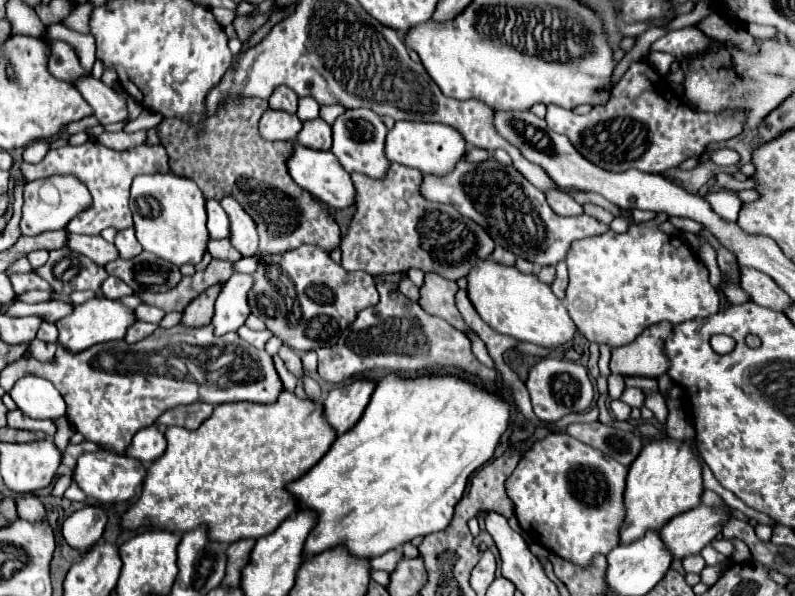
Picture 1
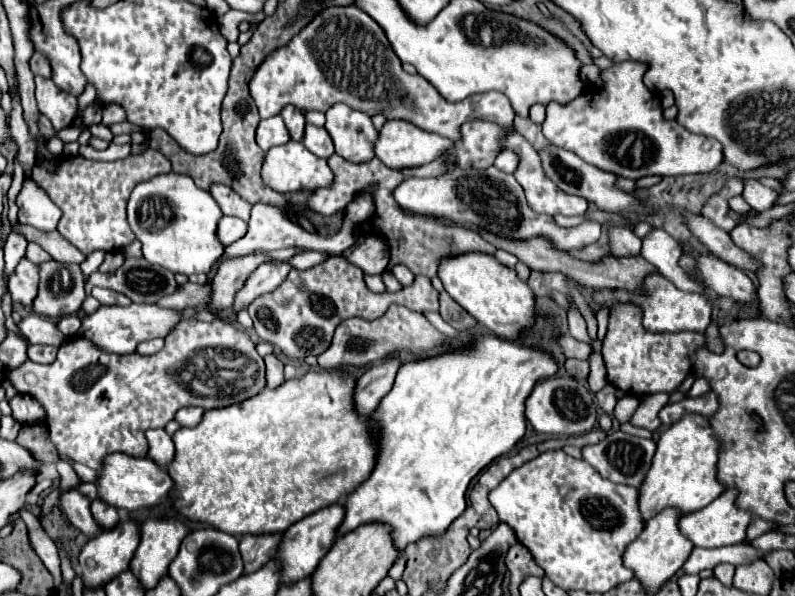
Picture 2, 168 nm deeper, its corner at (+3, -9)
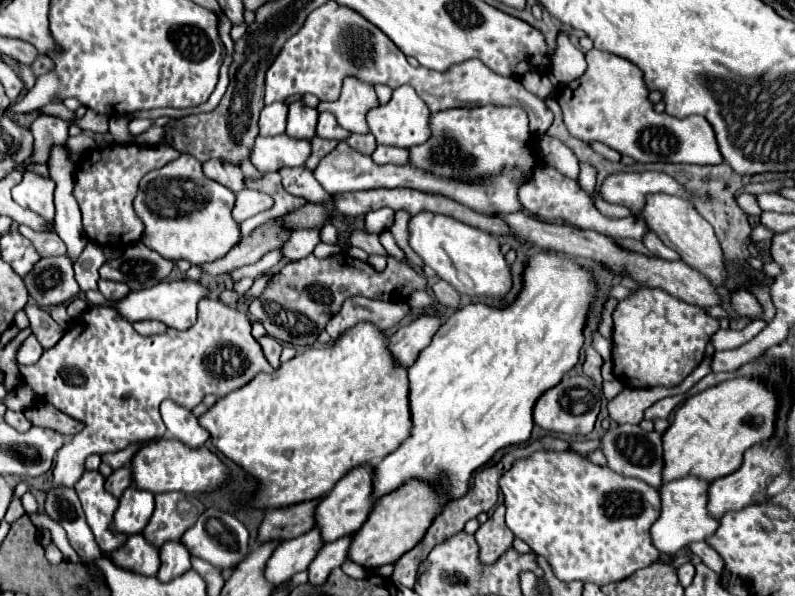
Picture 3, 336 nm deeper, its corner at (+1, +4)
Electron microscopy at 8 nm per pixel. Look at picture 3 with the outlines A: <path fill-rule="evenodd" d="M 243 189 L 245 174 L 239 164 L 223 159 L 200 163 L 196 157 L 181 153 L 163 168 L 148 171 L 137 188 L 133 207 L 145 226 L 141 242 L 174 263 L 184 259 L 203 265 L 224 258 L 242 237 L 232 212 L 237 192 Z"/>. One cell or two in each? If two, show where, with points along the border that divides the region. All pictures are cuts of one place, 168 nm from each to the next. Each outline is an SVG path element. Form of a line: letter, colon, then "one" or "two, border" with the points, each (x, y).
A: two, border (201, 163), (202, 171), (208, 177), (229, 187), (236, 193)

